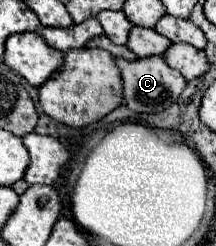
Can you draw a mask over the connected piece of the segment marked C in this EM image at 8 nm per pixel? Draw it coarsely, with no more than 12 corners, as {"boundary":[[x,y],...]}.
{"boundary":[[159,55],[117,57],[125,105],[157,113],[187,85]]}

